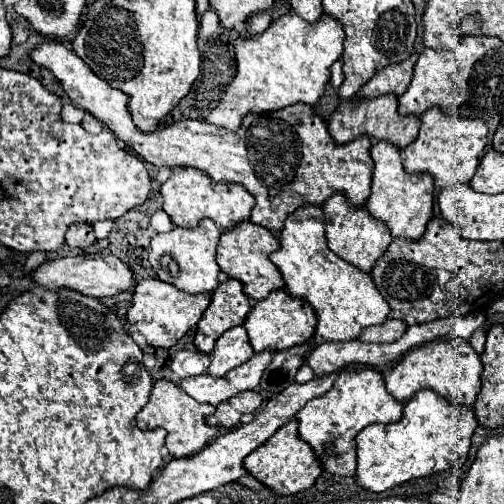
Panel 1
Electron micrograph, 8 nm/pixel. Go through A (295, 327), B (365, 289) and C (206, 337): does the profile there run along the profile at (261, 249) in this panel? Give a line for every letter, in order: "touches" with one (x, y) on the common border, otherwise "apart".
A: touches (268, 294)
B: touches (275, 264)
C: touches (242, 288)

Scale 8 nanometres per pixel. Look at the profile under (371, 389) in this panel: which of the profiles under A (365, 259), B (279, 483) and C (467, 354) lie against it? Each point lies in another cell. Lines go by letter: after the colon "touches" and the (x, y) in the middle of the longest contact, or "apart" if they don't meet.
A: apart
B: touches (308, 445)
C: touches (388, 391)

